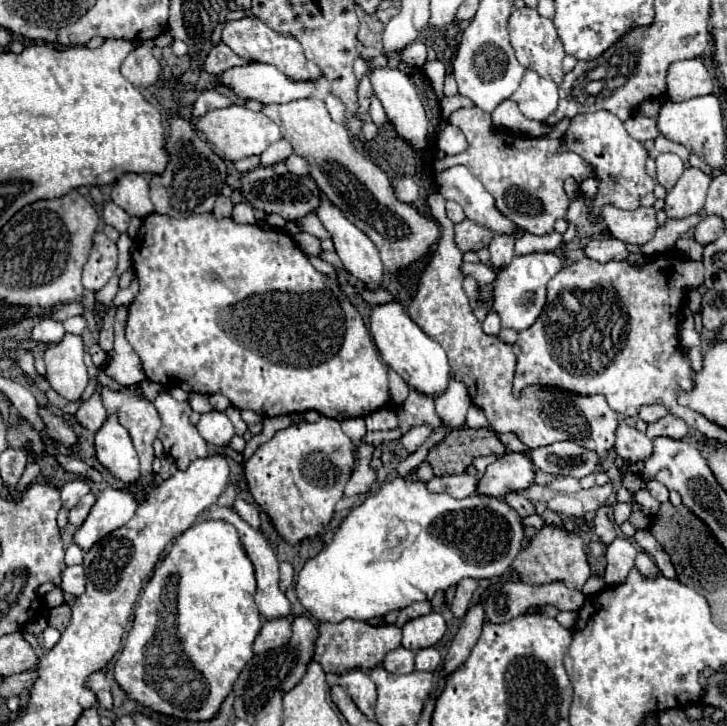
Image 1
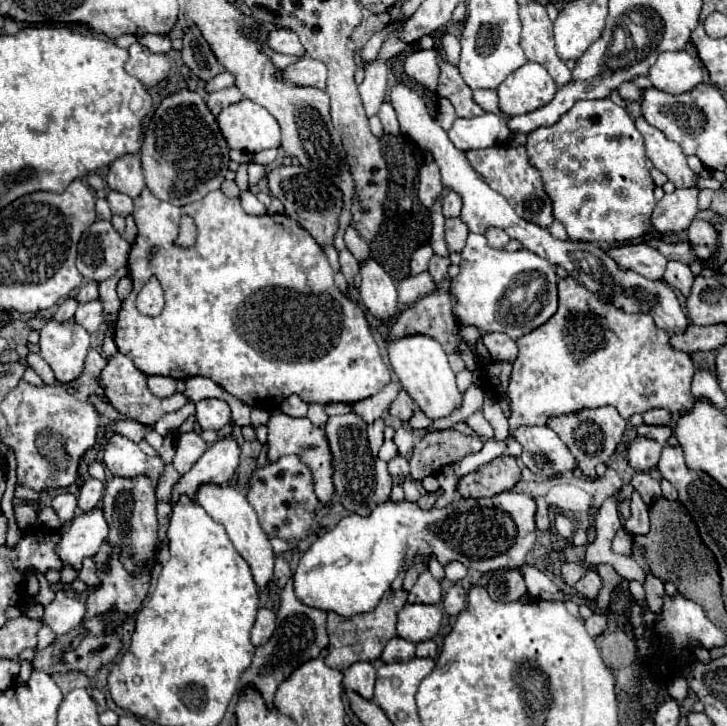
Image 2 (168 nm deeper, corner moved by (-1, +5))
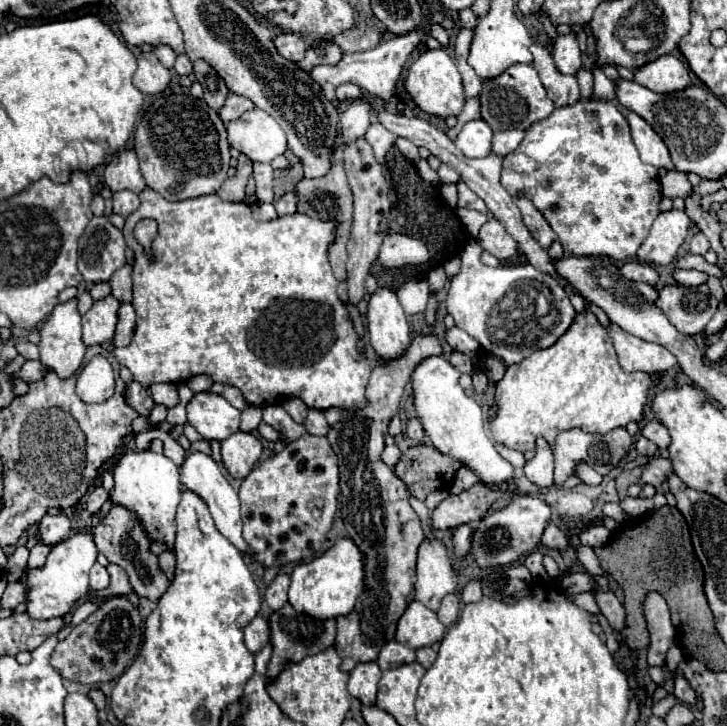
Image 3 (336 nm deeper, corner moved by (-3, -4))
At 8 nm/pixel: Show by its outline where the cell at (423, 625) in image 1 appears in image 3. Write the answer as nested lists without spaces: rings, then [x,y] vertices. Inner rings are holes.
[[[411,601],[399,619],[395,639],[403,645],[409,645],[411,649],[421,649],[439,643],[443,635],[445,627],[439,623],[437,613],[419,601]]]

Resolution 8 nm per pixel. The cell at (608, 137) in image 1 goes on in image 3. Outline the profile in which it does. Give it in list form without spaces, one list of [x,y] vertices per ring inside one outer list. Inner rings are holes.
[[[581,99],[569,107],[555,107],[555,111],[527,129],[521,145],[503,161],[501,185],[515,195],[523,191],[535,207],[545,215],[551,229],[557,233],[565,253],[569,255],[609,255],[613,259],[629,259],[649,235],[661,201],[661,187],[657,169],[641,161],[639,151],[631,139],[629,123],[621,111],[601,99]]]

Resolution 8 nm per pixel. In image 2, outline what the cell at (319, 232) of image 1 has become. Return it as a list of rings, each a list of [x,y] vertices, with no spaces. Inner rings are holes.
[[[347,228],[345,232],[345,244],[351,250],[351,254],[357,258],[359,264],[363,264],[369,258],[369,246],[363,238],[359,238],[359,234],[355,232],[355,228]]]

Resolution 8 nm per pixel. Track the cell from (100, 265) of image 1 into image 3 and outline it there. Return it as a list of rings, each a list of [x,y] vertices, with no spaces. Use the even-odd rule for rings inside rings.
[[[93,217],[79,239],[79,273],[89,283],[109,281],[125,265],[125,239],[107,217]]]

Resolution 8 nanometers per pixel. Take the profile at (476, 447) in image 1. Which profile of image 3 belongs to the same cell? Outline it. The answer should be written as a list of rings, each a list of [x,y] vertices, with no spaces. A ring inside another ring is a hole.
[[[431,443],[409,447],[395,465],[395,473],[405,481],[409,493],[417,499],[425,499],[435,489],[449,489],[453,475],[461,469],[461,461],[443,455]]]

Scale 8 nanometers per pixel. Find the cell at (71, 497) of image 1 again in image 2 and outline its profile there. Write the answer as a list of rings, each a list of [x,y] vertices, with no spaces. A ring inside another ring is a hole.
[[[61,492],[61,494],[57,494],[57,496],[53,498],[51,508],[55,510],[55,514],[57,514],[57,518],[59,518],[59,522],[61,522],[61,524],[71,522],[71,520],[75,518],[77,498],[75,498],[73,494],[69,494],[69,492]]]

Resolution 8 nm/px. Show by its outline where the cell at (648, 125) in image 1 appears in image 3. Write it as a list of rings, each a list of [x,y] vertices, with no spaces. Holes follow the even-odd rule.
[[[595,69],[595,85],[593,85],[593,95],[597,99],[605,99],[605,101],[611,101],[615,97],[615,87],[613,83],[601,73],[601,69]]]

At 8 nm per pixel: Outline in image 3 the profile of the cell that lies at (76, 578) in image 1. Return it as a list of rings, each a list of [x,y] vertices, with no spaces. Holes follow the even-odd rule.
[[[95,563],[91,567],[91,583],[89,583],[89,587],[93,591],[97,591],[97,589],[105,589],[107,585],[109,585],[109,573],[107,573],[107,569],[103,565]]]

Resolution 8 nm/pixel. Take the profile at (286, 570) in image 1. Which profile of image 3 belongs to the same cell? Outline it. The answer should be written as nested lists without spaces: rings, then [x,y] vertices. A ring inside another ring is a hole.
[[[279,573],[273,583],[267,587],[265,591],[265,601],[267,605],[277,611],[283,607],[283,603],[287,601],[287,591],[289,591],[289,585],[291,585],[291,577],[285,575],[285,573]]]

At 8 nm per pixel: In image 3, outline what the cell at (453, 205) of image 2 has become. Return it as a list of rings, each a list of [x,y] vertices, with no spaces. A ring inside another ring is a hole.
[[[459,181],[457,183],[457,193],[459,193],[459,201],[457,201],[457,207],[467,207],[467,209],[477,209],[477,211],[487,211],[485,203],[463,183]]]

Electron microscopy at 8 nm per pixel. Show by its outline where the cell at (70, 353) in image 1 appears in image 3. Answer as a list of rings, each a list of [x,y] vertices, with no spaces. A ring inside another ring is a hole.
[[[71,299],[67,303],[59,303],[45,325],[41,327],[41,363],[45,369],[53,369],[59,377],[71,377],[83,363],[85,357],[85,343],[81,339],[81,315],[77,313],[77,301]]]

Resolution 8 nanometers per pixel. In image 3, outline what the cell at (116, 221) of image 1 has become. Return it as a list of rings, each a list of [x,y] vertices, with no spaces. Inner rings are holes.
[[[117,191],[113,193],[113,213],[121,217],[129,217],[139,207],[139,197],[131,191]]]

